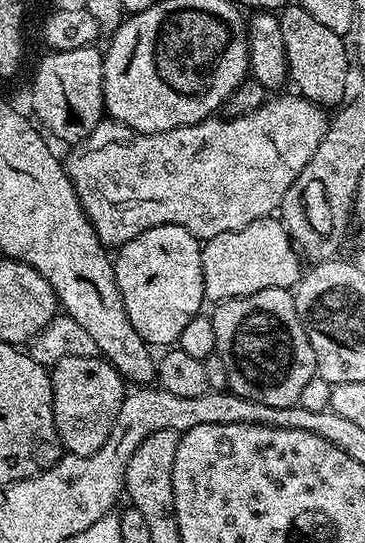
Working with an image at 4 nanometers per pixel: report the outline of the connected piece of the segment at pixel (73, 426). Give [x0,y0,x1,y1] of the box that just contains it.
[49,355,128,455]

